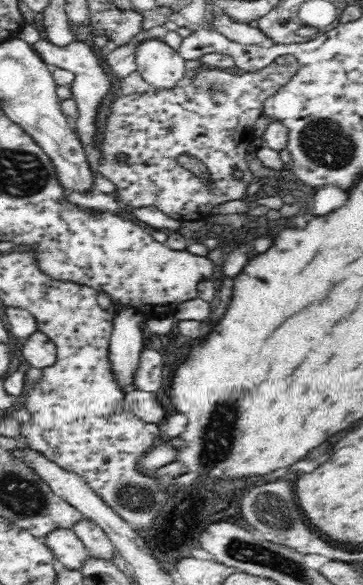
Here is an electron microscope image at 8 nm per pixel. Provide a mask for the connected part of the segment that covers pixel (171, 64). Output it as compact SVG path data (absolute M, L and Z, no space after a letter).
M146 39L133 54L138 73L154 89L176 88L185 82L185 59L163 40Z

